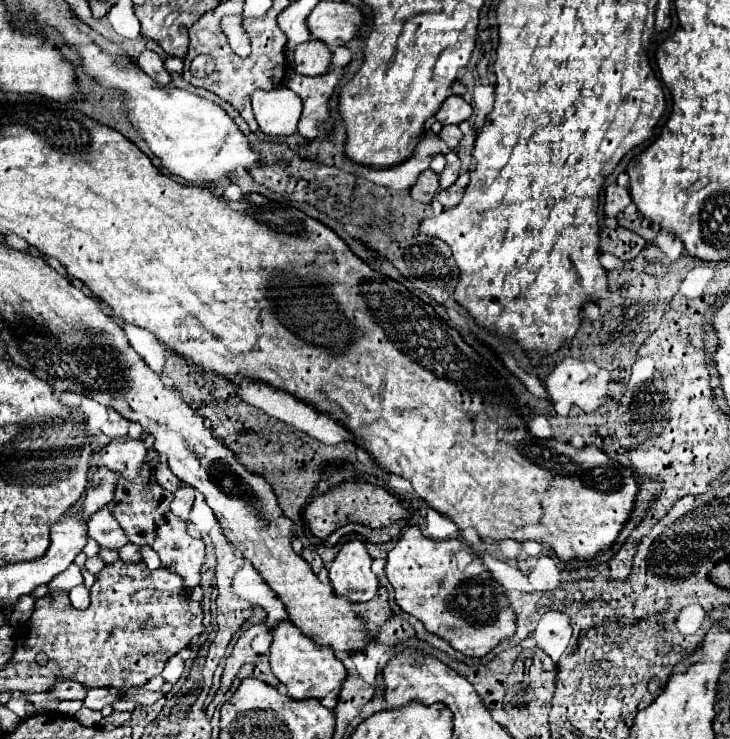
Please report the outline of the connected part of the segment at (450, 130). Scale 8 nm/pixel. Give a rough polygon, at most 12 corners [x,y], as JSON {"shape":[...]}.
{"shape":[[457,125],[443,127],[439,137],[455,149],[461,141]]}

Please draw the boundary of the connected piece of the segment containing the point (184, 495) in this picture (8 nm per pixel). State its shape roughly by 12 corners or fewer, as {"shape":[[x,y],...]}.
{"shape":[[181,487],[175,491],[171,511],[189,521],[195,489]]}

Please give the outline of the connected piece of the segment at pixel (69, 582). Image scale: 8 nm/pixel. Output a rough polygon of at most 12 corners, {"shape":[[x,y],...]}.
{"shape":[[72,563],[49,584],[49,594],[70,591],[83,583],[80,567]]}

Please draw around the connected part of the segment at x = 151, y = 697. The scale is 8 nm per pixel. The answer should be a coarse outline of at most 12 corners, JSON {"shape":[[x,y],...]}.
{"shape":[[129,689],[123,699],[151,705],[163,697],[163,691]]}

